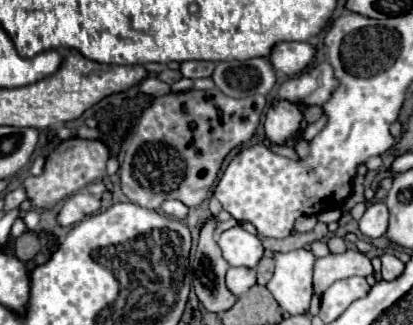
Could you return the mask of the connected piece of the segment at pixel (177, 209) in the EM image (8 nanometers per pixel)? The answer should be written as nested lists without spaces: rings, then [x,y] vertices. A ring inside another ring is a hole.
[[[166,201],[166,203],[162,205],[162,211],[164,211],[166,215],[174,217],[174,219],[180,219],[180,221],[188,215],[188,207],[186,207],[184,203],[180,203],[180,201]]]

